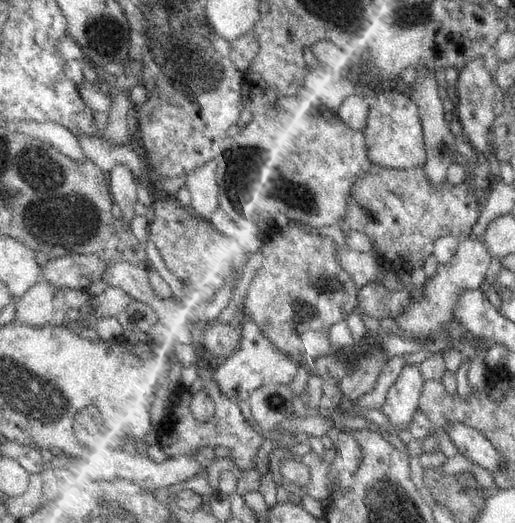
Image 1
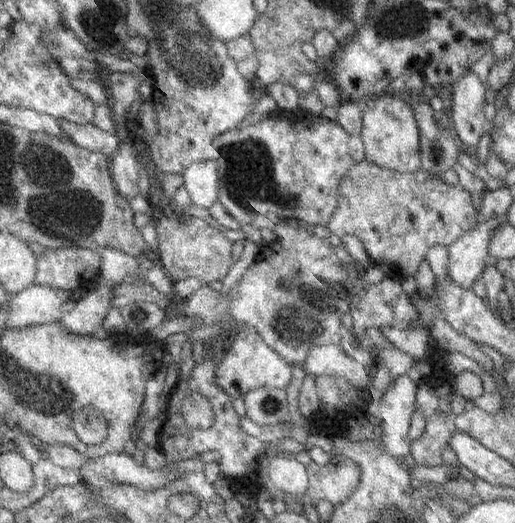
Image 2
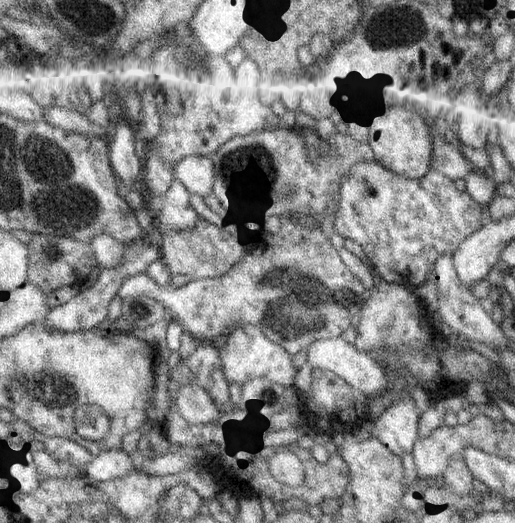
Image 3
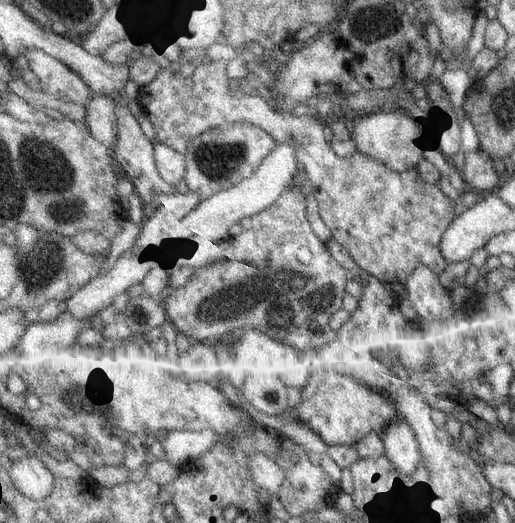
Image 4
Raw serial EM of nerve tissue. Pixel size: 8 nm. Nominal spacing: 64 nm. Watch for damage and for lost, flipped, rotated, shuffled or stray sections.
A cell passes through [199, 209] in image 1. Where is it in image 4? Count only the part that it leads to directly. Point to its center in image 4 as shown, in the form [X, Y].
[172, 165]

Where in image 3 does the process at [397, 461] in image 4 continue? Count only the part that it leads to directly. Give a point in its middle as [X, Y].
[398, 427]

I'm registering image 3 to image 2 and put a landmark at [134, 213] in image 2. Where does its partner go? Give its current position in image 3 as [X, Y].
[134, 207]

